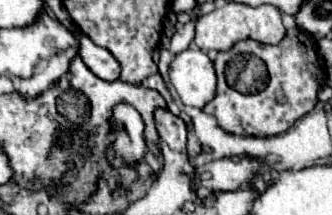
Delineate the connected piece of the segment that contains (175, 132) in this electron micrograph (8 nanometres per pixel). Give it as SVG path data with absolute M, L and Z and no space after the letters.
M158 108L154 112L154 122L160 138L172 148L172 150L184 150L186 146L186 122L172 114L168 108Z

